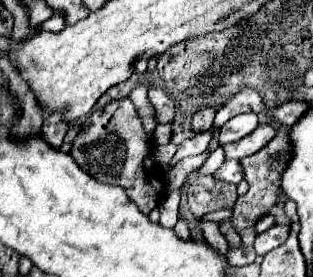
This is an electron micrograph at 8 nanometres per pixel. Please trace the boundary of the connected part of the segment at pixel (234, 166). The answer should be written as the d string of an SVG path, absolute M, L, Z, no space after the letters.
M225 161L219 171L215 171L215 177L223 179L223 181L229 181L229 183L239 183L243 179L243 167L241 167L241 161Z

